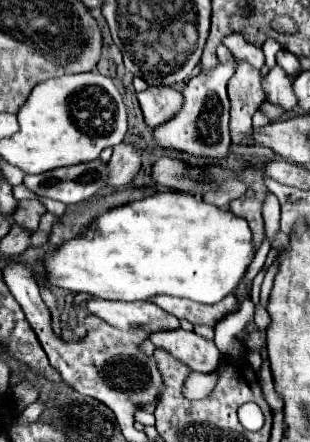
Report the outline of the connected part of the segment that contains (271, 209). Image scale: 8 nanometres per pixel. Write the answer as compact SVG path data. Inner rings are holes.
M270 191L266 193L266 199L264 199L264 205L262 205L262 215L264 215L264 227L266 227L266 235L270 239L270 243L274 241L280 225L280 203L276 199L276 195L272 195Z

